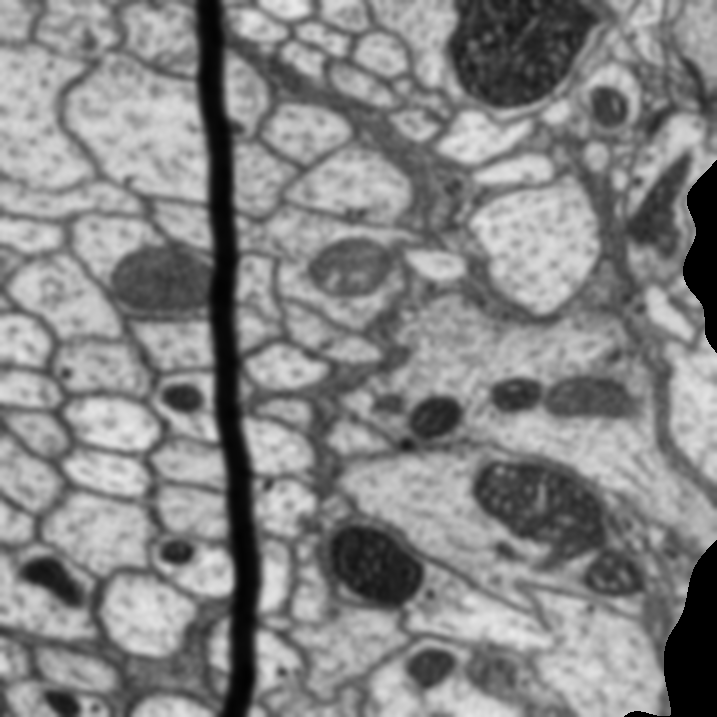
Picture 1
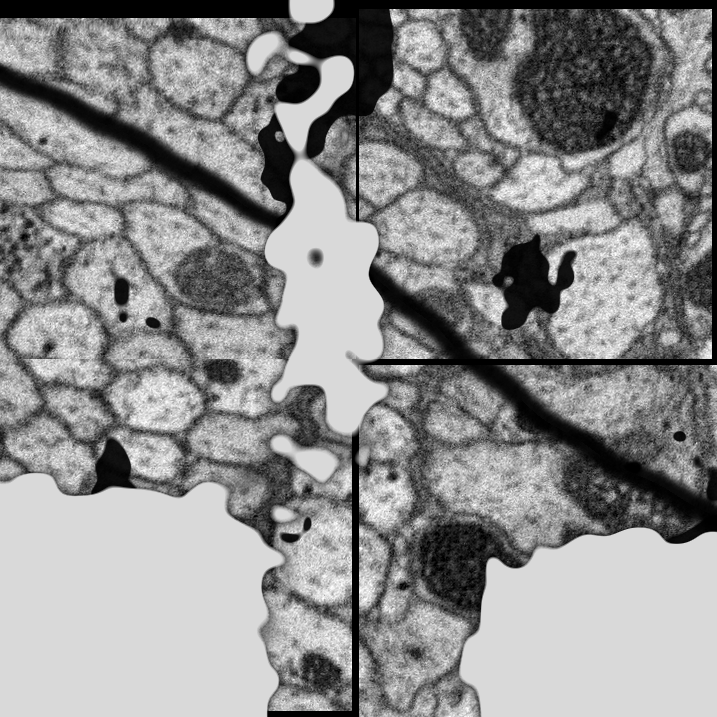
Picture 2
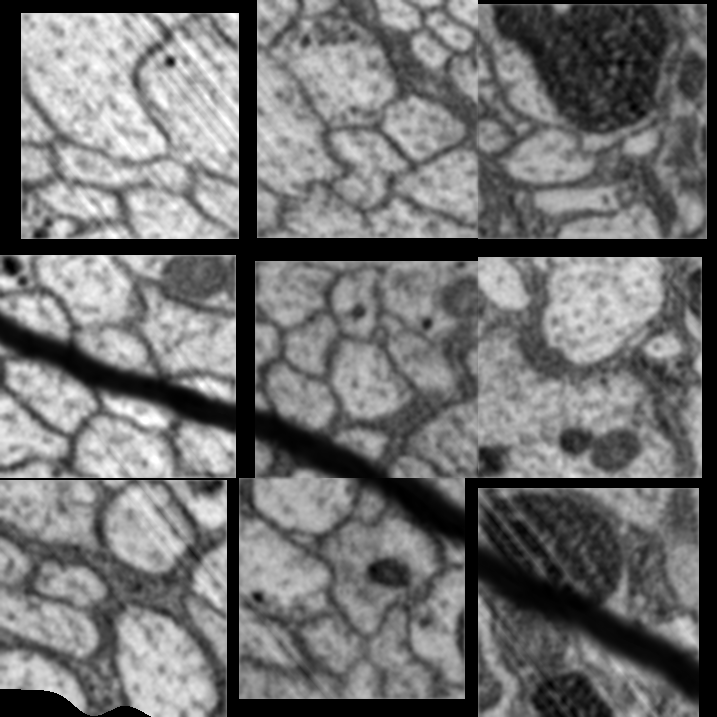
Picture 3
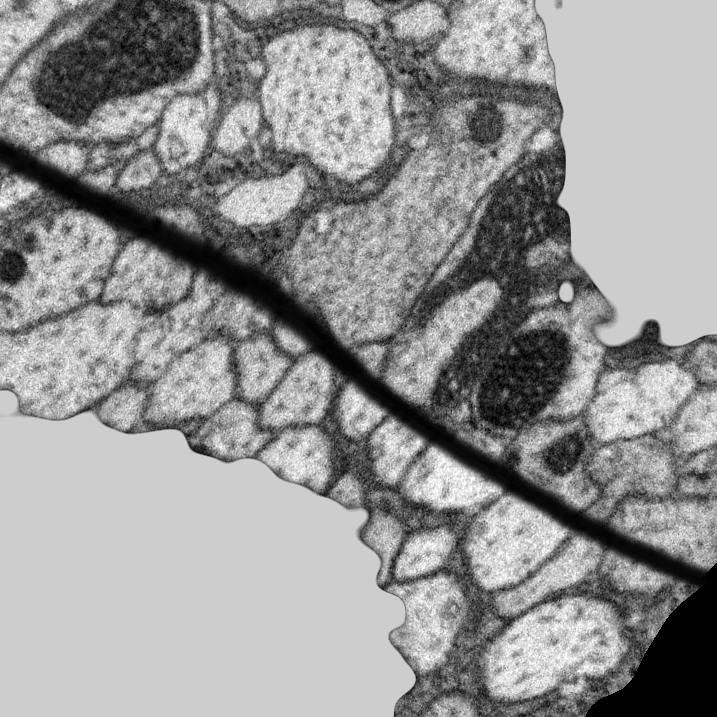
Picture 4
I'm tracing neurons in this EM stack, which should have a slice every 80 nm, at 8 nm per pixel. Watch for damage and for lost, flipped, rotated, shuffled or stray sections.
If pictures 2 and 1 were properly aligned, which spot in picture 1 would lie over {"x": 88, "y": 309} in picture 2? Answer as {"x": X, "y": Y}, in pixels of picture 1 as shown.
{"x": 18, "y": 313}

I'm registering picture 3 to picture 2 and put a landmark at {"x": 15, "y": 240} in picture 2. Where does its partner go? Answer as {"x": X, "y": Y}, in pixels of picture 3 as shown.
{"x": 28, "y": 227}

